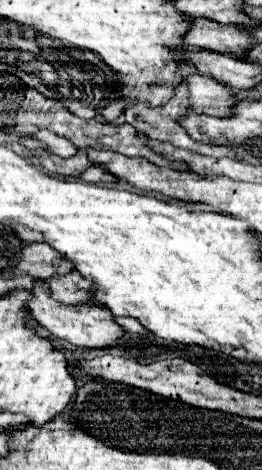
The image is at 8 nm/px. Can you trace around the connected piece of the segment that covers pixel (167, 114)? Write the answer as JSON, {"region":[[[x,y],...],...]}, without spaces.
{"region":[[[180,83],[180,87],[174,87],[174,95],[168,99],[168,103],[160,105],[160,107],[152,107],[150,103],[130,103],[126,105],[124,109],[124,115],[126,115],[126,123],[130,123],[132,127],[136,127],[138,131],[146,133],[148,137],[152,139],[158,139],[158,141],[170,141],[174,143],[176,147],[184,147],[184,149],[190,149],[190,151],[196,151],[196,153],[202,153],[202,155],[212,155],[212,157],[234,157],[234,151],[232,147],[214,147],[214,145],[208,145],[208,143],[198,143],[198,141],[192,141],[186,131],[178,125],[178,117],[182,117],[186,113],[186,105],[188,105],[188,91],[186,91],[186,85]]]}

